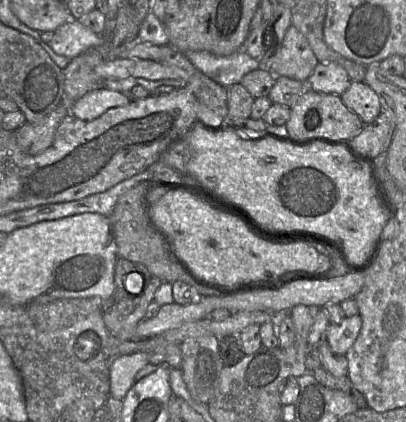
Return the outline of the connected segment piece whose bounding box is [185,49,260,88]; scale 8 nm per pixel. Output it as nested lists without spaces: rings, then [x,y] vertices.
[[[242,49],[226,56],[207,51],[186,52],[185,55],[195,68],[226,88],[260,67],[259,61]]]

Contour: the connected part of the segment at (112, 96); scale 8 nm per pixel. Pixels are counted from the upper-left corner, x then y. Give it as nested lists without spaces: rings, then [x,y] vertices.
[[[98,88],[75,101],[69,113],[80,120],[91,121],[111,108],[123,107],[129,103],[129,99],[118,91]]]

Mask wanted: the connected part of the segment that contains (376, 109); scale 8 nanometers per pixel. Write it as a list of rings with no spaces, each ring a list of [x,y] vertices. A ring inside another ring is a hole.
[[[352,81],[349,88],[340,97],[343,103],[365,124],[376,120],[381,113],[379,96],[365,82]]]

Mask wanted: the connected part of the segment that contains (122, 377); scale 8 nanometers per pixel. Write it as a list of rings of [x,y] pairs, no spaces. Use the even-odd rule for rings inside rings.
[[[136,352],[117,358],[110,369],[110,394],[124,400],[126,394],[136,383],[137,373],[149,363],[146,353]]]

